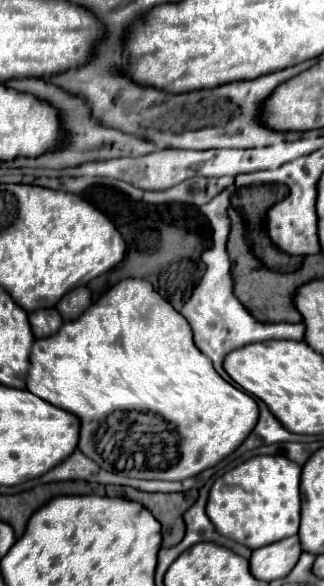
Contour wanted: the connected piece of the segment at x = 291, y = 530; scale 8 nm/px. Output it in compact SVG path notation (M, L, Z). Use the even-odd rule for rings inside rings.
M283 455L253 457L213 483L207 515L223 537L257 549L297 535L299 529L299 475L301 467Z

